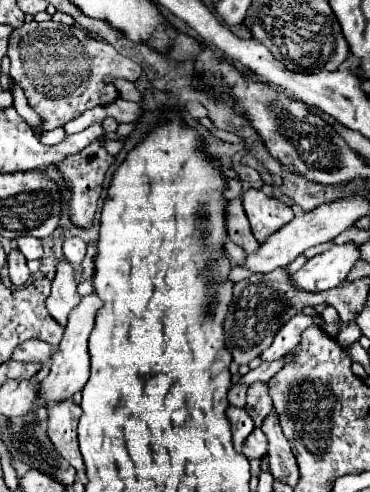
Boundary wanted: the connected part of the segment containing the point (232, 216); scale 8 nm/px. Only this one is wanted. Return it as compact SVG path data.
M234 198L232 202L228 202L226 208L226 222L228 222L228 238L242 246L246 252L256 252L256 248L260 248L260 244L256 242L256 238L250 232L250 224L246 218L246 212L242 208L242 198Z

